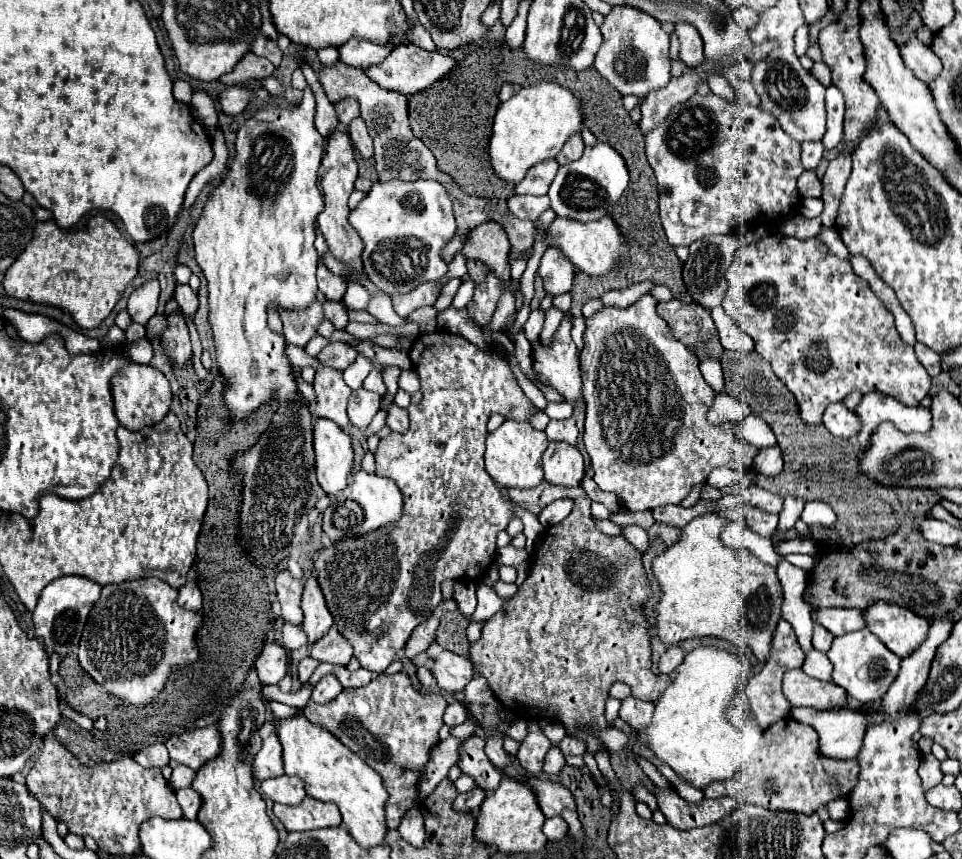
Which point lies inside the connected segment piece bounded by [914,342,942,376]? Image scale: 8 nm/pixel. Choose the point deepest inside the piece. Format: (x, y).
(931, 360)

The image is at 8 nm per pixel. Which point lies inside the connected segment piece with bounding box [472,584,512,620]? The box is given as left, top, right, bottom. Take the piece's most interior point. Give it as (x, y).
(489, 603)

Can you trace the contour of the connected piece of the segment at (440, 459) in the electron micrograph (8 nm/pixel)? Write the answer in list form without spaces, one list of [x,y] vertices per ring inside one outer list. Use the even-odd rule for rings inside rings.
[[[434,332],[434,334],[424,334],[424,336],[418,336],[418,340],[414,340],[414,346],[410,350],[410,358],[414,362],[414,368],[416,372],[420,374],[420,382],[422,382],[422,402],[420,406],[418,404],[410,404],[408,406],[408,414],[410,414],[410,428],[402,434],[390,434],[386,438],[380,440],[378,448],[376,448],[376,474],[380,476],[388,476],[392,478],[400,490],[404,492],[404,516],[400,518],[398,524],[394,526],[386,526],[382,530],[376,530],[374,534],[366,534],[366,536],[358,536],[358,538],[348,538],[348,540],[342,540],[338,544],[330,544],[326,546],[322,552],[318,552],[312,560],[314,560],[314,574],[320,582],[320,588],[326,596],[326,602],[328,602],[328,608],[334,616],[334,624],[338,626],[338,630],[348,638],[348,642],[354,646],[354,656],[360,660],[362,668],[366,670],[372,670],[376,674],[382,674],[396,658],[398,650],[404,648],[406,640],[410,638],[412,630],[422,624],[432,612],[434,608],[440,604],[440,584],[444,580],[462,580],[462,578],[468,578],[472,582],[482,582],[482,578],[488,574],[488,568],[490,564],[496,560],[496,536],[500,530],[504,530],[512,518],[512,510],[508,506],[508,502],[504,500],[504,496],[500,494],[500,488],[494,484],[494,480],[490,478],[490,474],[486,474],[486,468],[484,468],[484,462],[482,462],[482,454],[484,454],[484,446],[478,446],[484,442],[484,428],[486,428],[486,422],[492,414],[502,414],[510,420],[524,420],[524,422],[530,422],[530,418],[536,414],[536,406],[526,398],[526,394],[522,394],[522,388],[518,386],[506,358],[502,358],[500,354],[486,354],[484,350],[480,350],[478,346],[474,346],[472,342],[468,342],[466,338],[462,338],[460,334],[452,334],[452,332]]]

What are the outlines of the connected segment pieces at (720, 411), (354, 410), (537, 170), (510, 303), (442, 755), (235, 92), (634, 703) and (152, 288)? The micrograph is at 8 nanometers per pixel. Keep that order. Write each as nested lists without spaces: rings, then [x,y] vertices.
[[[716,394],[716,400],[714,400],[714,404],[708,412],[708,420],[712,424],[722,424],[722,422],[728,422],[728,420],[740,422],[748,414],[750,414],[750,410],[744,402],[738,402],[728,394]]]
[[[358,388],[352,392],[348,400],[348,416],[356,428],[366,428],[374,414],[380,410],[380,394],[370,392],[366,388]]]
[[[548,158],[546,162],[538,162],[538,166],[530,168],[526,172],[526,178],[518,182],[516,194],[534,194],[534,196],[546,194],[550,182],[554,180],[556,170],[558,170],[558,162],[554,158]]]
[[[506,292],[506,294],[500,298],[500,302],[498,302],[498,308],[496,308],[496,312],[494,312],[492,322],[487,324],[486,328],[490,328],[490,330],[500,330],[500,328],[504,326],[504,322],[508,322],[510,318],[514,318],[514,314],[516,314],[514,296],[512,296],[510,292]]]
[[[450,736],[448,740],[442,740],[432,750],[430,762],[426,764],[422,780],[420,780],[420,794],[424,794],[424,798],[434,792],[438,782],[442,778],[446,778],[448,770],[458,762],[458,750],[460,750],[460,746],[462,746],[462,740]]]
[[[232,86],[220,94],[220,106],[226,114],[242,112],[246,108],[248,100],[250,100],[250,92],[246,88],[238,88],[238,86]]]
[[[628,696],[628,698],[622,700],[620,718],[626,720],[632,728],[644,730],[650,724],[652,712],[654,712],[654,704],[652,702],[644,702],[644,700],[638,700],[634,696]]]
[[[148,280],[132,292],[128,300],[128,312],[134,322],[146,324],[158,308],[158,296],[160,296],[160,284],[158,280]]]

